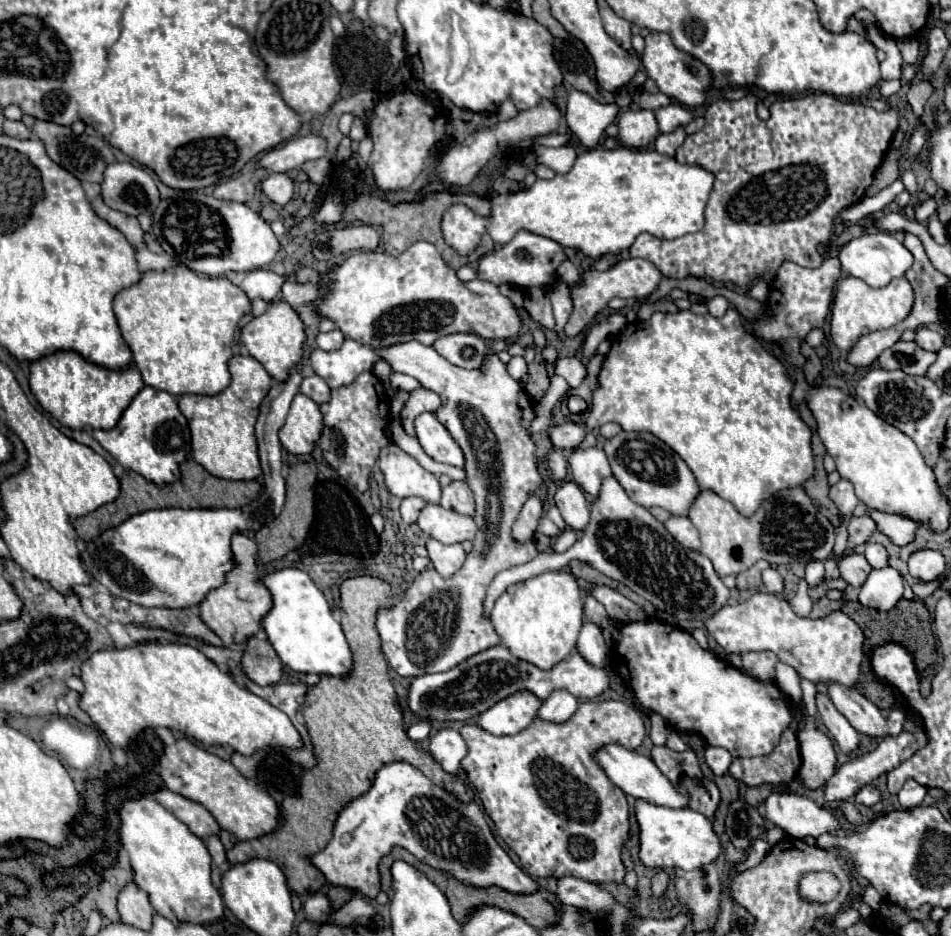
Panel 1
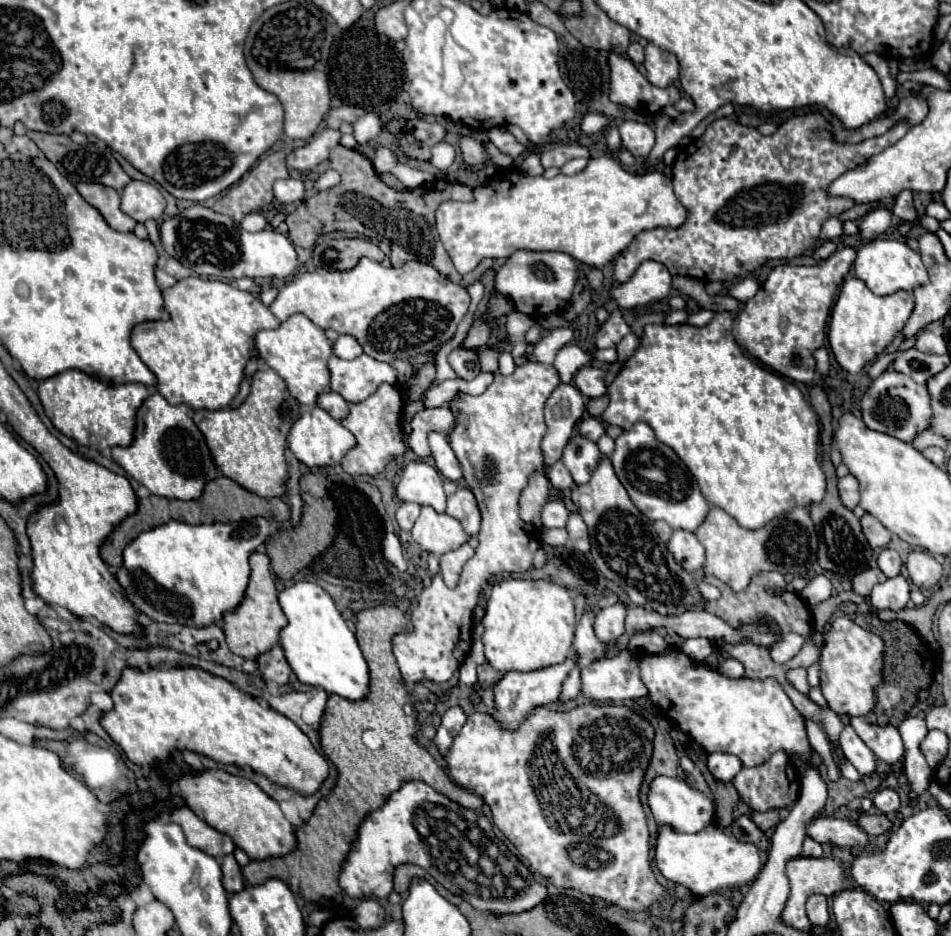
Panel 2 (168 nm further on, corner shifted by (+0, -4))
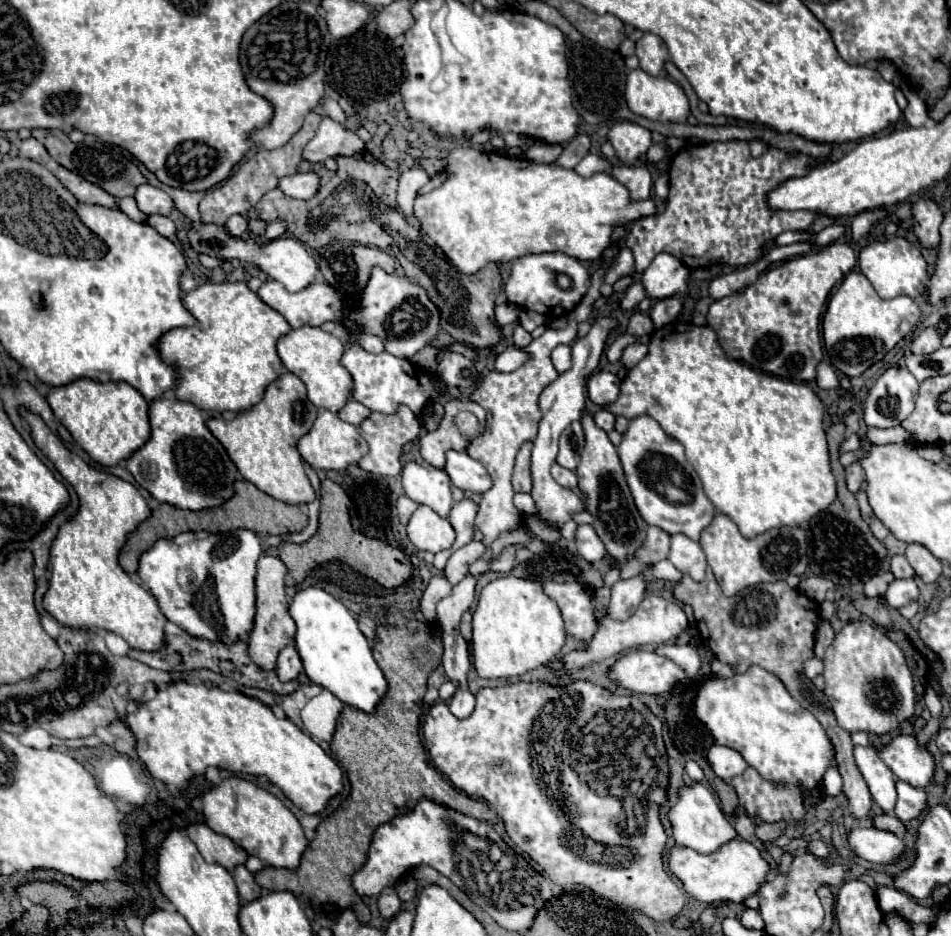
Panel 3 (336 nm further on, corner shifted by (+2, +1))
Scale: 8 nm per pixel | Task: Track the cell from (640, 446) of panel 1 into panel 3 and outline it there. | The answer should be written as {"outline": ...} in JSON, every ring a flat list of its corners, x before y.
{"outline":[[641,415,629,421,629,429,623,435,619,457,633,493,637,511,647,525,655,525,669,535,683,533,693,541,699,541,701,531,709,527,715,517,715,507,707,499,695,469,683,455,683,445,669,437,661,425,649,415]]}

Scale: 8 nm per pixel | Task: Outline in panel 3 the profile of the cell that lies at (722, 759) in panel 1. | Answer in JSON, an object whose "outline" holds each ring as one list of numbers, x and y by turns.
{"outline":[[713,745,707,753,707,761,711,769,715,771,715,775,727,783,749,767,747,761,741,757,741,753,737,753,735,749,723,747,723,745]]}

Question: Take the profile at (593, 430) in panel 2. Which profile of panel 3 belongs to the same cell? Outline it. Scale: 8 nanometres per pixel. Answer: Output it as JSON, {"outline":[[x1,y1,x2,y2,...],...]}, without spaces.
{"outline":[[601,409,595,413,595,423,605,429,605,431,613,431,615,427,615,415,609,409]]}

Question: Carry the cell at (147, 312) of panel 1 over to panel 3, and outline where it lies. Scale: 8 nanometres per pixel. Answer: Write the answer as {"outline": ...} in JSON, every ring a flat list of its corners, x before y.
{"outline":[[225,281,225,283,203,283,195,291,185,295,185,307,193,313,197,319,195,327,187,329,173,329,165,333,159,341,159,353,165,361,175,365,177,369,177,387,175,393,181,401,189,401,197,405,203,411,249,411,255,407,267,387,279,379,279,375,285,371,279,355,277,355,277,341,281,335,287,335,291,331,291,325,287,319,265,305,245,283,241,281]]}

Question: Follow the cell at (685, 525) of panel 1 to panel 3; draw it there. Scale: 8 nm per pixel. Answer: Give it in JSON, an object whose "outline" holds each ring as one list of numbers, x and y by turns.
{"outline":[[673,535,671,537,671,551,669,551,669,561,683,573,691,575,693,581,703,581,707,563,705,563,705,553,701,545,685,535]]}

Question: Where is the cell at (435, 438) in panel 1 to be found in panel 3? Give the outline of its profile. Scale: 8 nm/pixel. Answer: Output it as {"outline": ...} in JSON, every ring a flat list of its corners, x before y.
{"outline":[[449,451,445,471,451,477,453,485,465,493,483,495,493,485,487,469,479,461,473,461,465,451]]}

